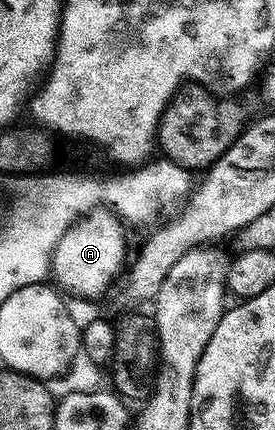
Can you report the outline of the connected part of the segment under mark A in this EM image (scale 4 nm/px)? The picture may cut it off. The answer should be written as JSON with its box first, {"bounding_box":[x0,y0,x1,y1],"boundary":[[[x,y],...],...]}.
{"bounding_box":[50,212,127,298],"boundary":[[[112,212],[102,213],[106,214],[88,214],[78,222],[72,222],[63,229],[55,243],[50,274],[55,278],[55,285],[65,293],[70,292],[80,298],[98,297],[105,292],[110,280],[121,273],[127,261],[121,219]]]}

